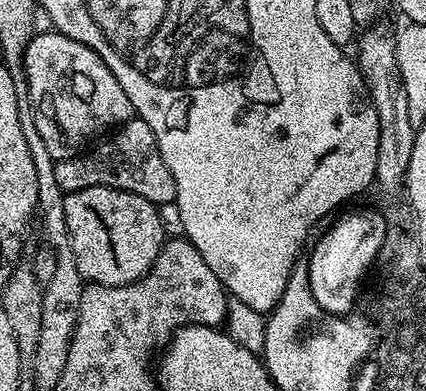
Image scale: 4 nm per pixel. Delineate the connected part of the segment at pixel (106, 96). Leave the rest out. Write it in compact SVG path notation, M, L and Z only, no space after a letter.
M47 31L34 34L25 51L24 64L37 130L50 156L57 161L79 155L92 138L122 126L133 119L135 112L130 98L96 52L60 32Z

